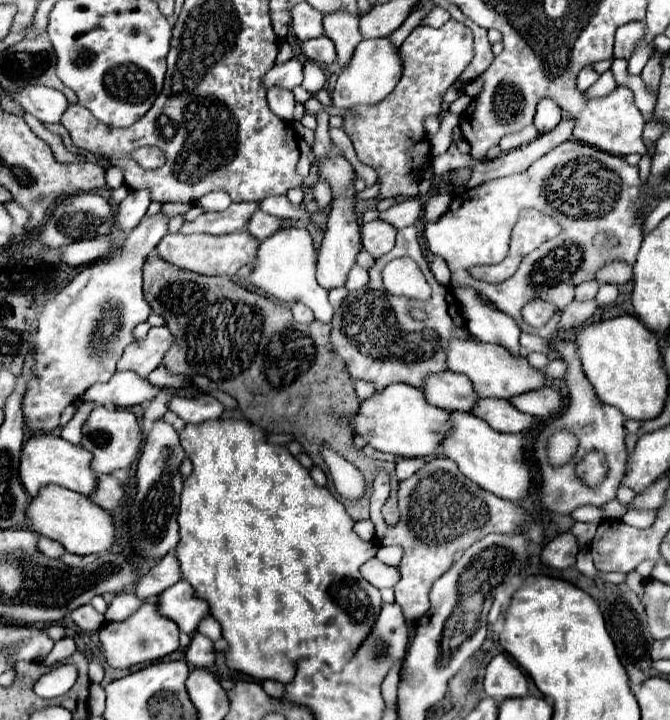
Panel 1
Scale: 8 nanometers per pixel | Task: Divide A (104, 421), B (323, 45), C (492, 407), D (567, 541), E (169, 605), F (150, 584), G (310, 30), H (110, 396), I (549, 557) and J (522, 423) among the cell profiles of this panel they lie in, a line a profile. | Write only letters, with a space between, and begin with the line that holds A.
A
B
C J
D I
E
F
G
H

